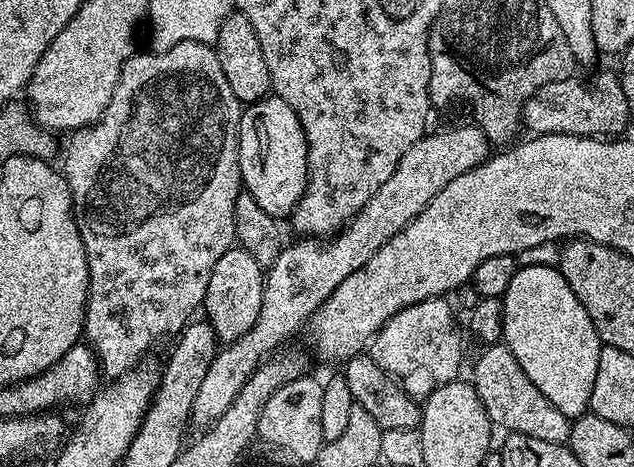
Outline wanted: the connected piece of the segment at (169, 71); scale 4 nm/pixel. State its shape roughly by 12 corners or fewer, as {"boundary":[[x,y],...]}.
{"boundary":[[135,52],[65,143],[107,379],[235,245],[244,103]]}

